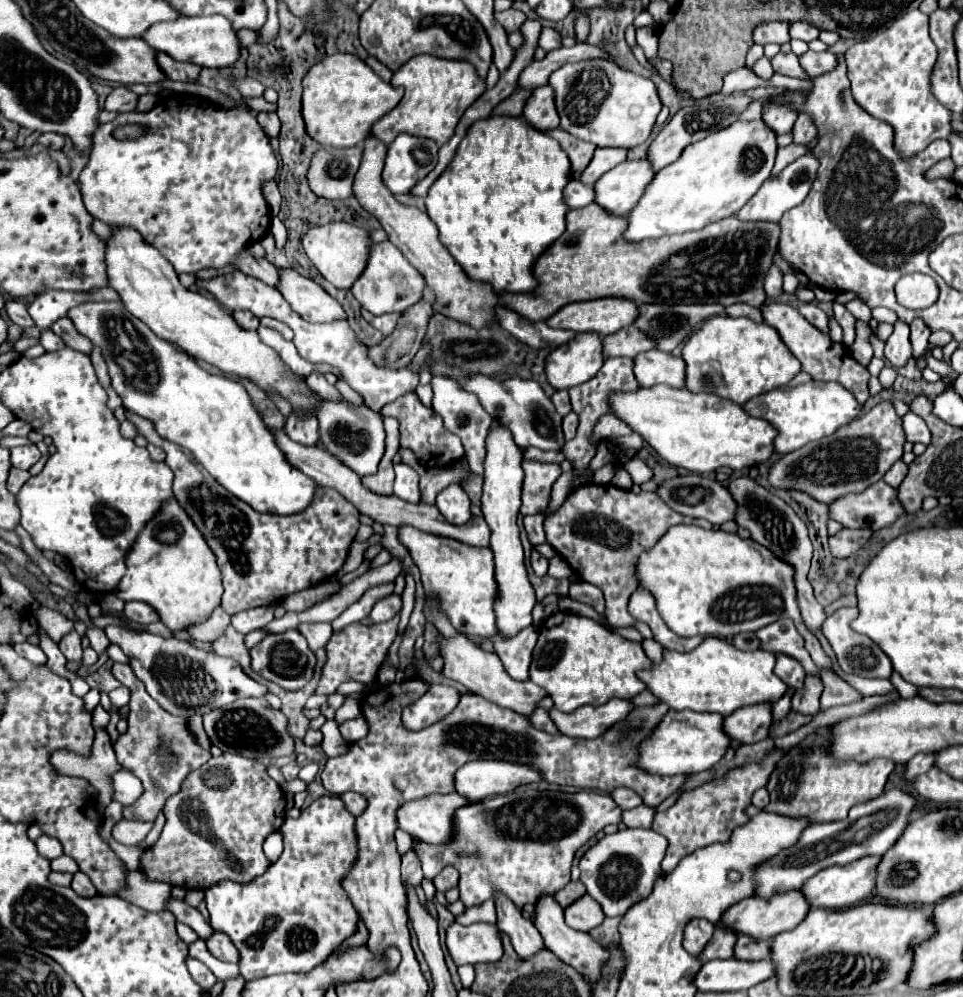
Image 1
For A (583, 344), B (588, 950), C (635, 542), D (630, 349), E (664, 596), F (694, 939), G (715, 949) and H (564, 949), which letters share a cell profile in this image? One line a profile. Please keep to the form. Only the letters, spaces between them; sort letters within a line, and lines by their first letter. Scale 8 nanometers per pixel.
A
B H
C
D
E
F
G

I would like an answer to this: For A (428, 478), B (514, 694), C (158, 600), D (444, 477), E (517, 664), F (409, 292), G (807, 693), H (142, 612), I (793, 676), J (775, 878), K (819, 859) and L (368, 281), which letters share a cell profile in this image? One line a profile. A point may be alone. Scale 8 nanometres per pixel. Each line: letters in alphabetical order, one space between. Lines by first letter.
A D
B
C
E
F L
G
H
I
J K

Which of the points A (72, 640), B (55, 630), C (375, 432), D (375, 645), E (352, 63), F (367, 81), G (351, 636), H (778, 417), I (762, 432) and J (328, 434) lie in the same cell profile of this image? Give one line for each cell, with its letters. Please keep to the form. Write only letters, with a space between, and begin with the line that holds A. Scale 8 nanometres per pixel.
A
B
C J
D G
E F
H
I

